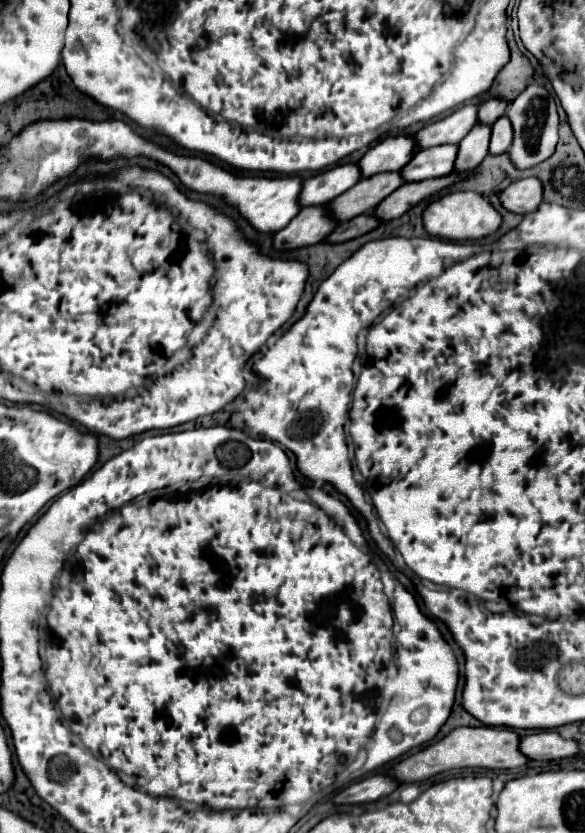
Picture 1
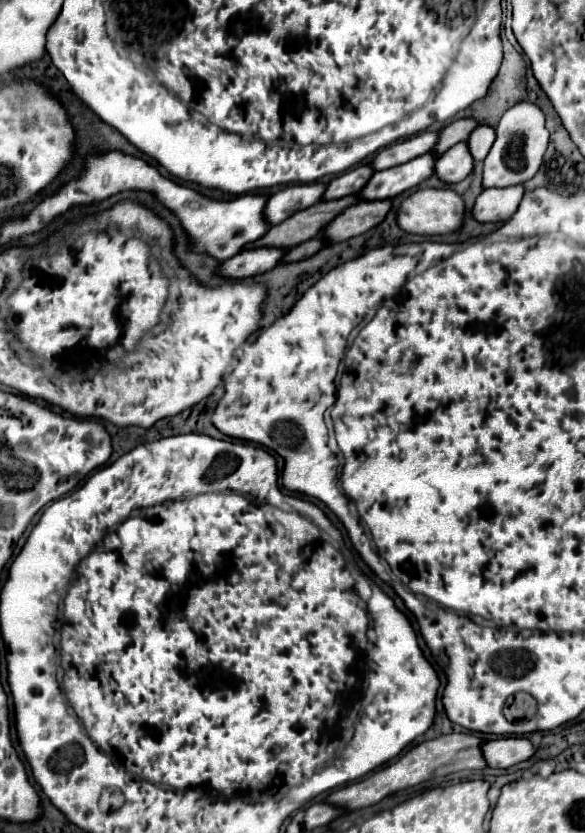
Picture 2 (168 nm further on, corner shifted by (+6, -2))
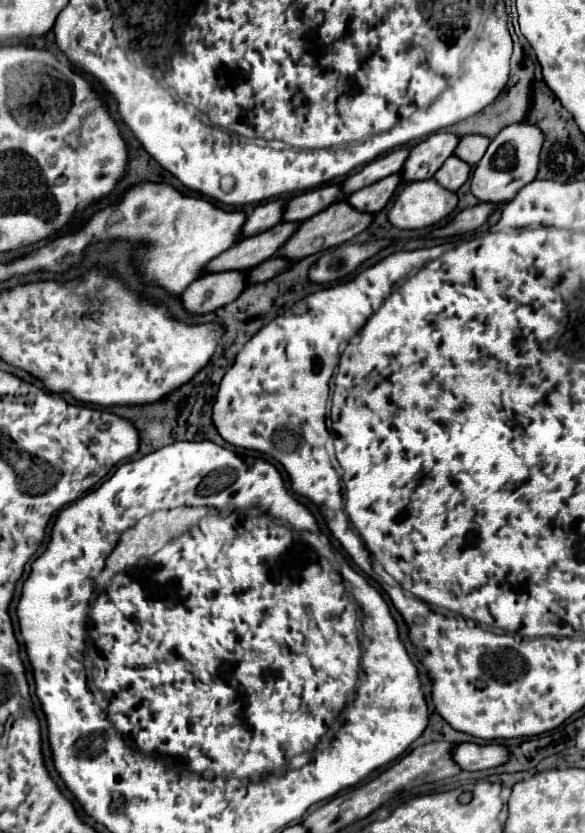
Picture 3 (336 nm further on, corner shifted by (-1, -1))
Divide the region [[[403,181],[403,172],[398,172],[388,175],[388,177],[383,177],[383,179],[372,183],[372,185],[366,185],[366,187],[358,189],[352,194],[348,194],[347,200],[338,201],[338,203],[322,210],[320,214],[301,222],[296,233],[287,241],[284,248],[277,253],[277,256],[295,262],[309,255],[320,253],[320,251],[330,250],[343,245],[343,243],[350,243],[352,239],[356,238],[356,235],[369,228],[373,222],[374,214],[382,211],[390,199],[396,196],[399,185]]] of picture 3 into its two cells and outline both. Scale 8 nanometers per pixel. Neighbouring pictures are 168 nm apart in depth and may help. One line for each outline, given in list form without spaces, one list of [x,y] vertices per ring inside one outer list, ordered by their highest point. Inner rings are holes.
[[[403,172],[388,175],[372,185],[366,185],[366,187],[348,194],[347,201],[361,212],[376,214],[384,209],[391,198],[396,196],[399,185],[403,181]]]
[[[347,200],[338,201],[338,203],[332,204],[330,207],[322,210],[320,214],[301,222],[296,233],[287,241],[284,248],[277,253],[277,256],[295,262],[309,255],[320,253],[320,251],[330,250],[331,248],[343,245],[343,243],[350,243],[352,239],[356,238],[356,235],[359,235],[364,232],[365,229],[369,228],[373,219],[373,213],[361,212],[355,209]]]

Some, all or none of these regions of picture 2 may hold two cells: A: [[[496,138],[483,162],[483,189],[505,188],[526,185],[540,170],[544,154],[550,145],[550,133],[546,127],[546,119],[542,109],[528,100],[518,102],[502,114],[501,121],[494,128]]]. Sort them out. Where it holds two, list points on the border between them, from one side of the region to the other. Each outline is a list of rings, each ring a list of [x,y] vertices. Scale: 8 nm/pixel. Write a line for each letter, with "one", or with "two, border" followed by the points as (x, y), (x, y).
A: one

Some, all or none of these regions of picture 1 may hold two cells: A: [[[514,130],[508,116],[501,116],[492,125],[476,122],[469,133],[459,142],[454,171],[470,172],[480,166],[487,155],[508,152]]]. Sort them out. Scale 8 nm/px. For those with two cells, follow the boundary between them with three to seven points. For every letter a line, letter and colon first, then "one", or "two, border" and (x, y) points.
A: two, border (492, 125), (488, 145), (488, 152), (490, 154)

